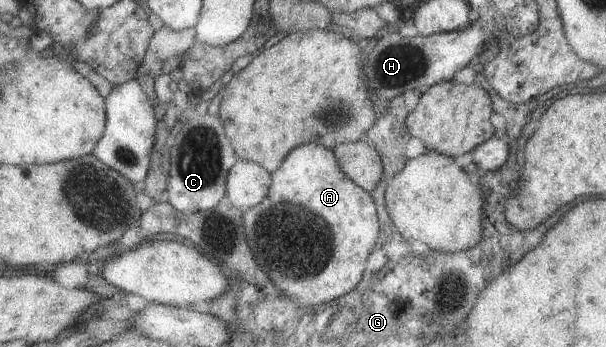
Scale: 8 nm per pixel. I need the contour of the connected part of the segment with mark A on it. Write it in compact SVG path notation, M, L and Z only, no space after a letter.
M318 144L294 149L282 167L272 175L269 197L244 211L244 217L250 245L260 265L268 269L276 281L274 287L288 297L290 304L298 307L330 303L357 289L365 277L370 255L381 237L381 221L373 195L346 175L332 149Z

